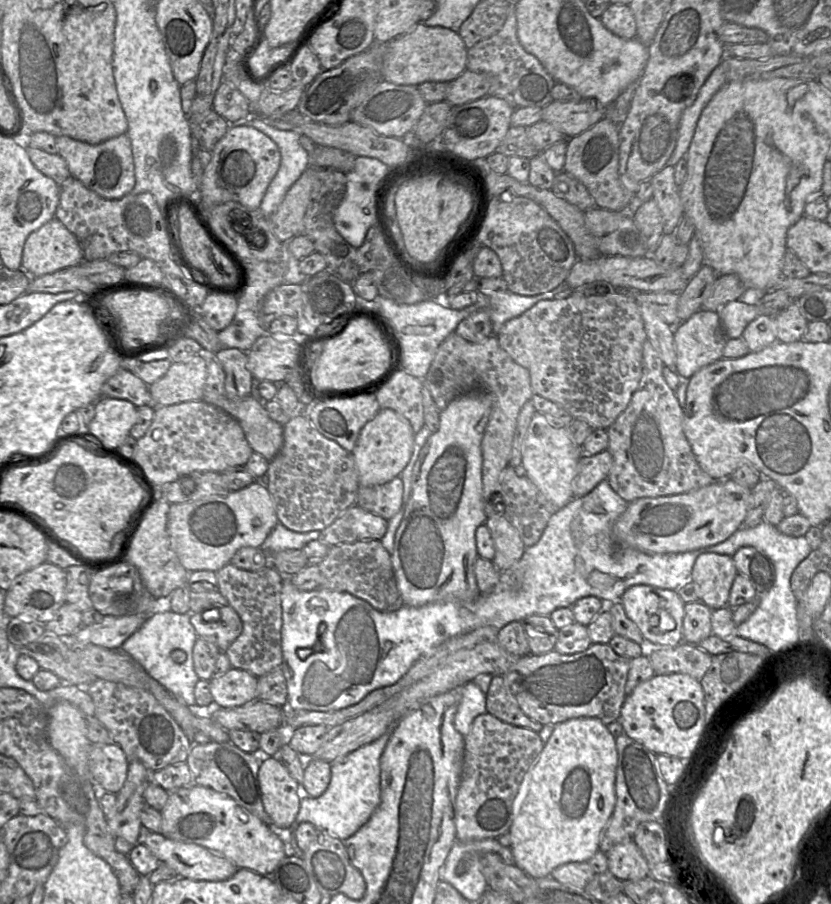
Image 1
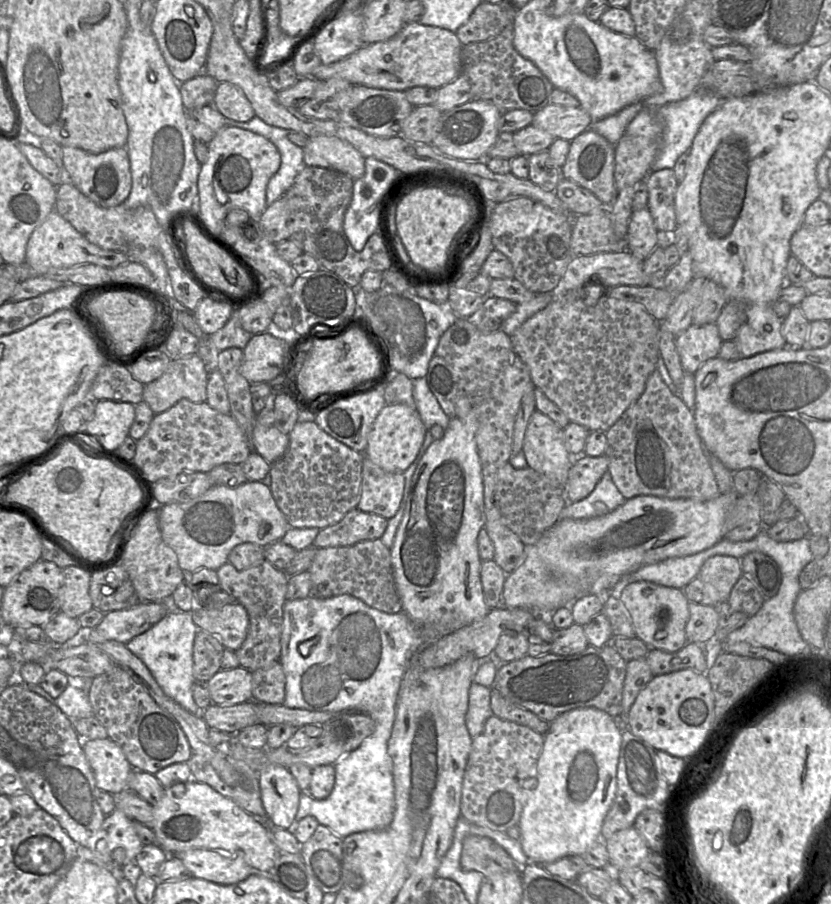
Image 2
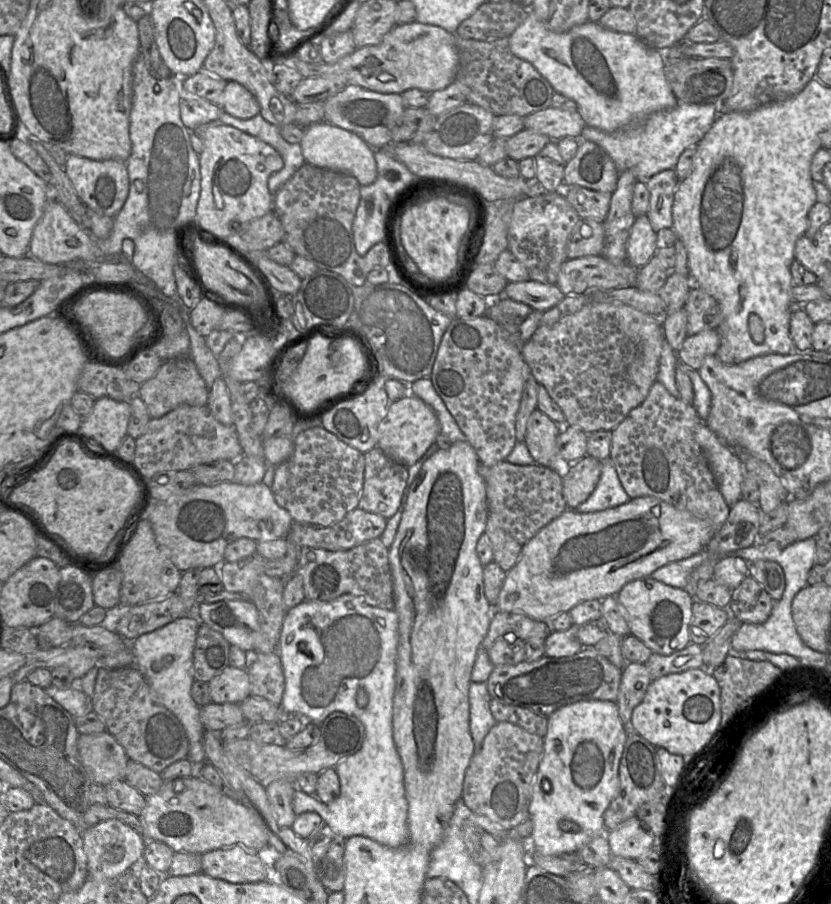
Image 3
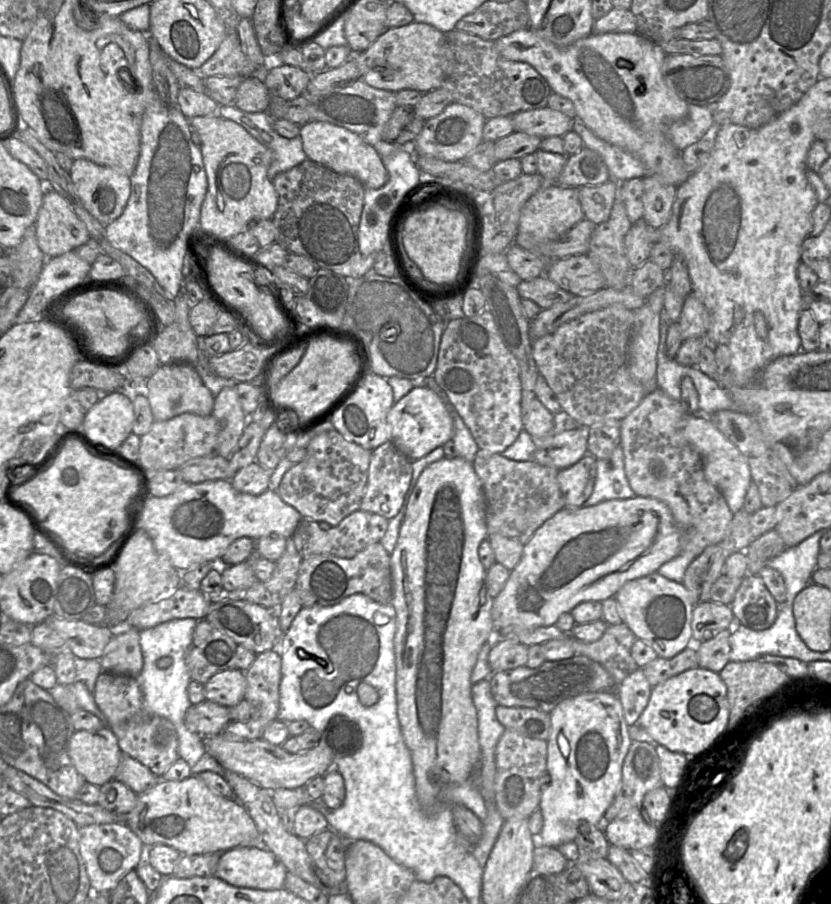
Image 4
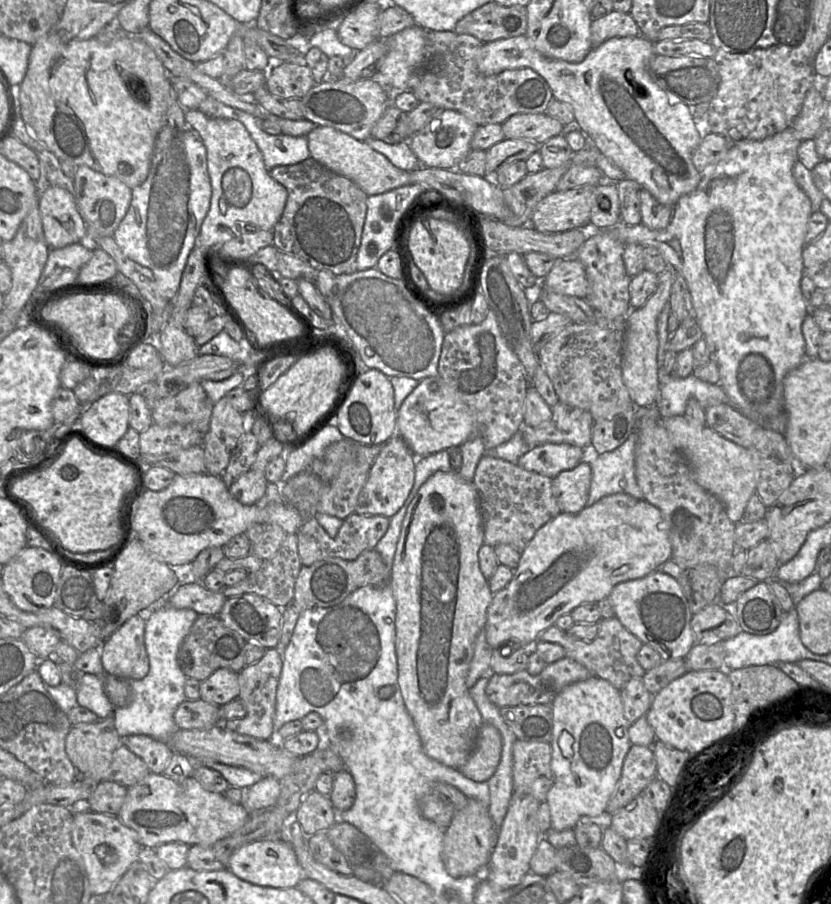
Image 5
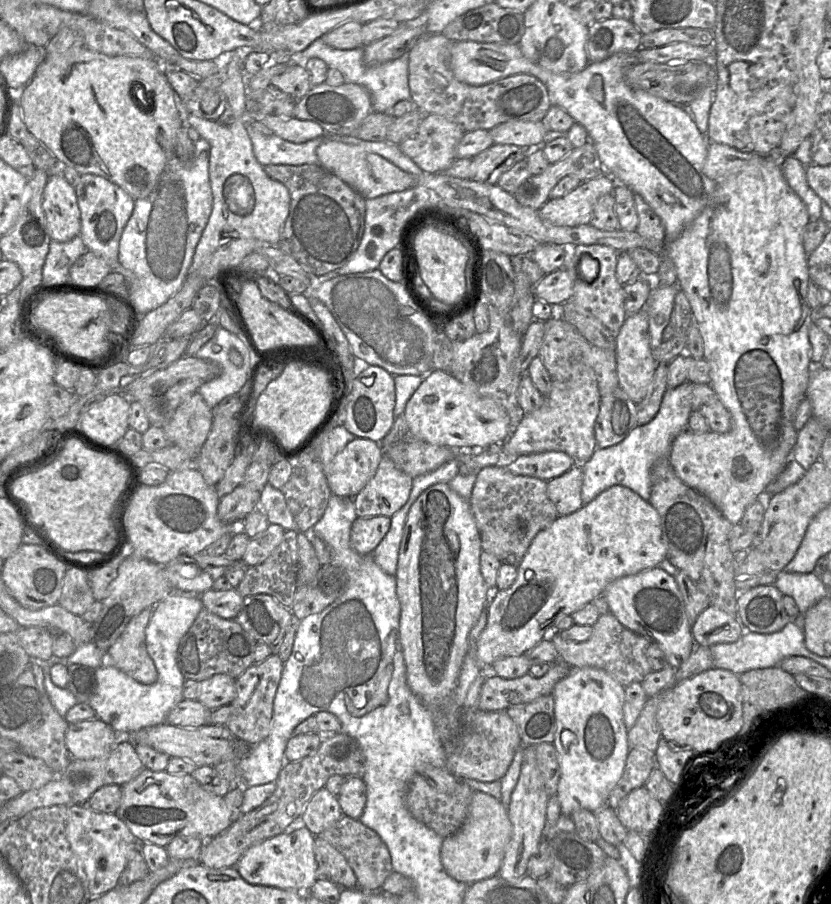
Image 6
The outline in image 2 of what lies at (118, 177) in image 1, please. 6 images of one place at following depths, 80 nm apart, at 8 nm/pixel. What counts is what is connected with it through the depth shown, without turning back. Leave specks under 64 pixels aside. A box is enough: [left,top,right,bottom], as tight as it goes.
[62,146,132,208]

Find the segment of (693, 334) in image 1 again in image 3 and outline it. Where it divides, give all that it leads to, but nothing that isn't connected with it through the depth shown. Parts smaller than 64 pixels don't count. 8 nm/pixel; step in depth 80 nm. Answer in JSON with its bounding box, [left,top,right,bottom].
[677,329,721,370]

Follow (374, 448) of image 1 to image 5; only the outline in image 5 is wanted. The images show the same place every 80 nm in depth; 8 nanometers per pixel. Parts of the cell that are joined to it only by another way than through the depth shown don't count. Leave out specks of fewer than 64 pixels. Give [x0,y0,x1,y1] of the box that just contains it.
[397,375,478,457]

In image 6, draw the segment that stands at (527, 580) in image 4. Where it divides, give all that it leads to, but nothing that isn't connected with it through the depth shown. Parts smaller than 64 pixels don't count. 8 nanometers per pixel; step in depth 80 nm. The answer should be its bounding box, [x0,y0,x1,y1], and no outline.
[477,485,666,673]

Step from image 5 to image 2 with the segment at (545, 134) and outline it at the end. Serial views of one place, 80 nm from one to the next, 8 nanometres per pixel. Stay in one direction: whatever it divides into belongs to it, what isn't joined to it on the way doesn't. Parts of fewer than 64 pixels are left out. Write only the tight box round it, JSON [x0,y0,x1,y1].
[532,104,593,140]

